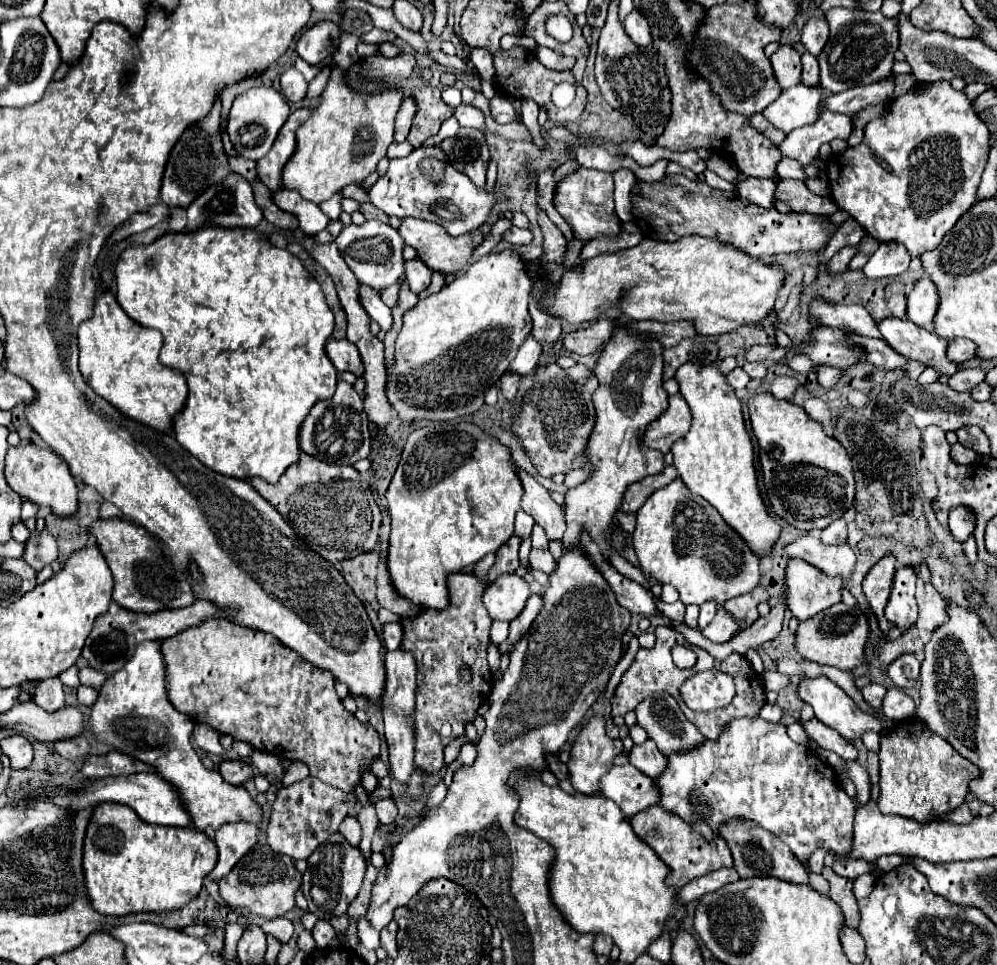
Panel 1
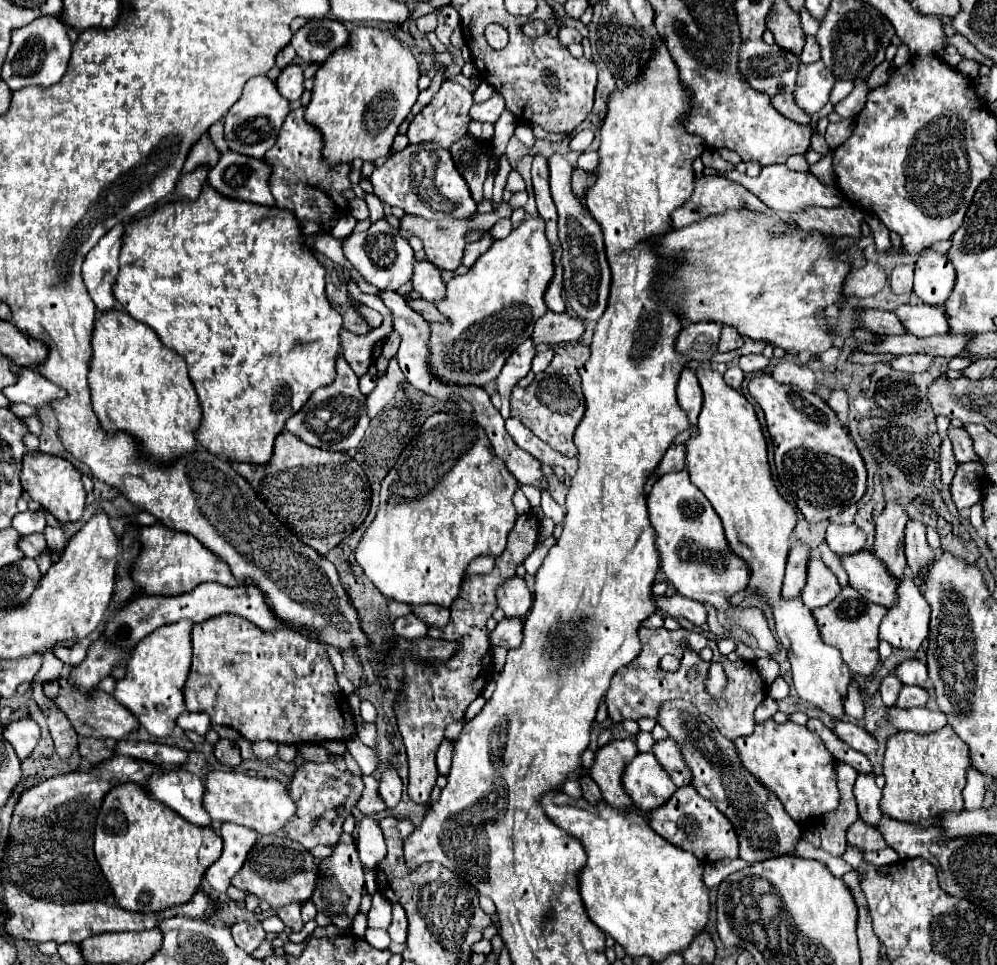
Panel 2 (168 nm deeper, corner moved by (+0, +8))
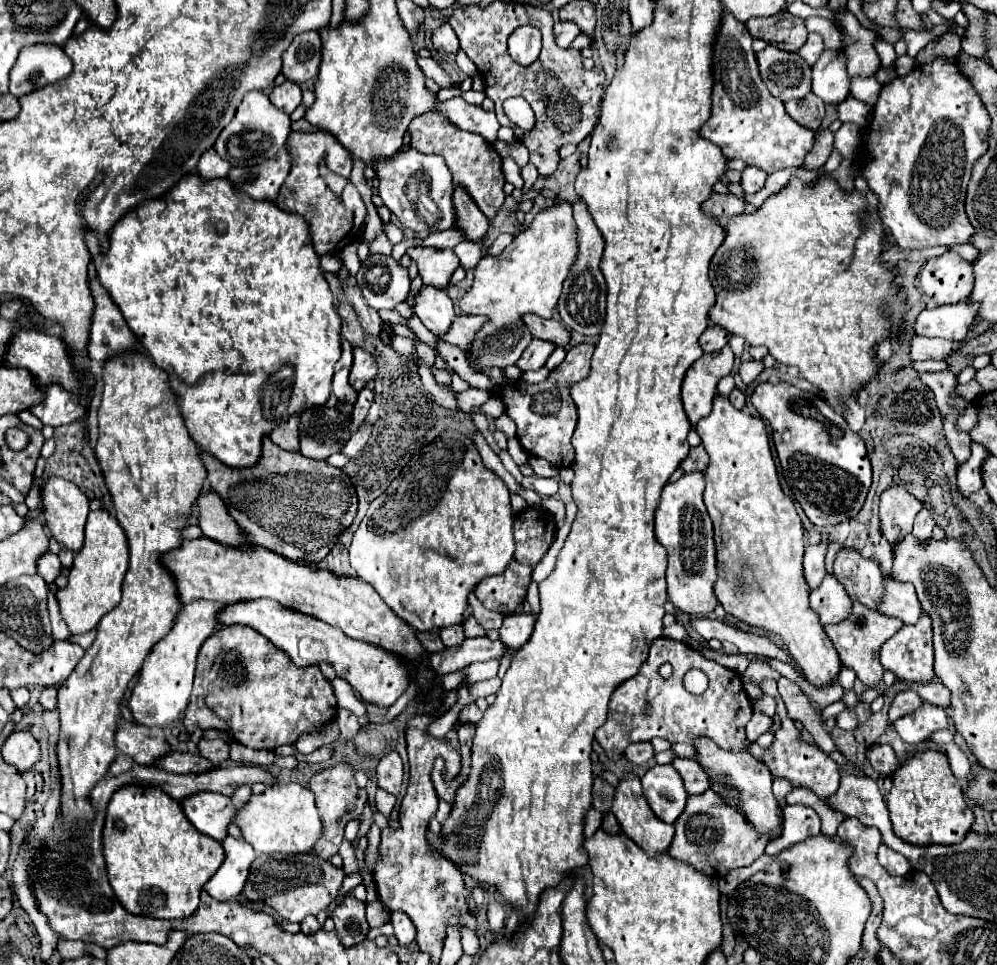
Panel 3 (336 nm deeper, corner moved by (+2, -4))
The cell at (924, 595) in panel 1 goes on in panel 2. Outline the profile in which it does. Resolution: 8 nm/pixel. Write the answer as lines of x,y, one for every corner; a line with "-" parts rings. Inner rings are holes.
909,520
905,530
905,554
907,566
911,566
913,574
919,578
923,574
923,566
935,558
935,552
927,544
927,526
919,520

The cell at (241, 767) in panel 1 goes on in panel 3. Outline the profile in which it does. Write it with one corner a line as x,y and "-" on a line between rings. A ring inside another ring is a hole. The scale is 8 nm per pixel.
201,740
199,752
203,758
213,762
215,768
219,768
225,760
229,760
229,744
225,740

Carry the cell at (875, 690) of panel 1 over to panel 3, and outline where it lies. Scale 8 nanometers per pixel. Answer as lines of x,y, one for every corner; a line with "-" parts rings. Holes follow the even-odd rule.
907,688
907,690
901,690
899,694
895,694
891,706
889,706
889,722
895,722
899,720
901,716
905,714
911,714
915,708
919,708
923,704
923,700
917,696
915,690

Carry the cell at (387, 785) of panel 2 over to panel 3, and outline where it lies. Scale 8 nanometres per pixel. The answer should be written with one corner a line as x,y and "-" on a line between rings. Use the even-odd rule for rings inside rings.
387,752
377,766
377,786
393,796
401,790
401,778
403,778
403,762
397,752

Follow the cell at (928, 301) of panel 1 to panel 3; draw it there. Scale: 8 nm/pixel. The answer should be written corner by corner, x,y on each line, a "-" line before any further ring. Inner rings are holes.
953,252
931,258
921,268
917,280
923,294
927,294
937,306
957,304
965,300
973,288
971,264

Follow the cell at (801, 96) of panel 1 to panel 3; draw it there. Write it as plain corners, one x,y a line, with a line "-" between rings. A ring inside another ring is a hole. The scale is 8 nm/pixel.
825,50
813,70
811,92
817,94
827,106
839,104
849,94
849,76
845,70
845,56
837,50

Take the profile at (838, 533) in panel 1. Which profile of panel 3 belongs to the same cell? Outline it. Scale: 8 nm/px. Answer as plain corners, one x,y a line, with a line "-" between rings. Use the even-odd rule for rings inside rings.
841,548
835,556
833,568
847,594
875,610
883,592
883,576
879,566
871,558
863,558
853,548

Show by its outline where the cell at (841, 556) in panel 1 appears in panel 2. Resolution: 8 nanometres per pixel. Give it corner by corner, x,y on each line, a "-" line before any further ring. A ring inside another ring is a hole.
865,550
863,554
855,554
855,558
841,558
841,562
849,574
849,584
863,598
887,608
895,606
901,580
891,576
883,560

